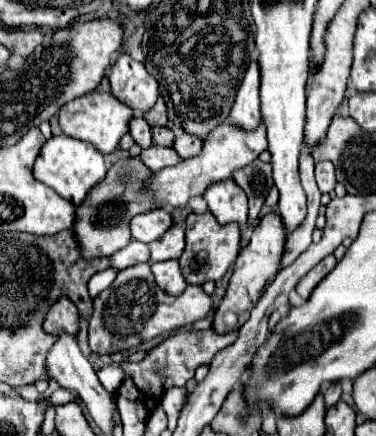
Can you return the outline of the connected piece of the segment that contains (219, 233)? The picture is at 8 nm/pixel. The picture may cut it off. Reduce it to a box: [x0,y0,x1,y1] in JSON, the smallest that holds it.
[179,212,241,284]

